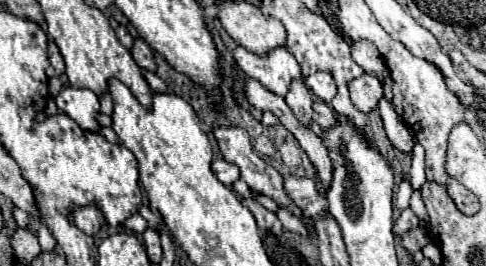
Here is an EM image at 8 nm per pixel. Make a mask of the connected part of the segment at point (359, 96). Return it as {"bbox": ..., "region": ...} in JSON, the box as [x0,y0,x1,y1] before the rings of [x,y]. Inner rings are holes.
{"bbox":[349,74,383,114],"region":[[[361,74],[353,82],[349,82],[349,92],[351,92],[351,102],[365,114],[377,108],[377,102],[383,96],[381,82],[371,74]]]}

